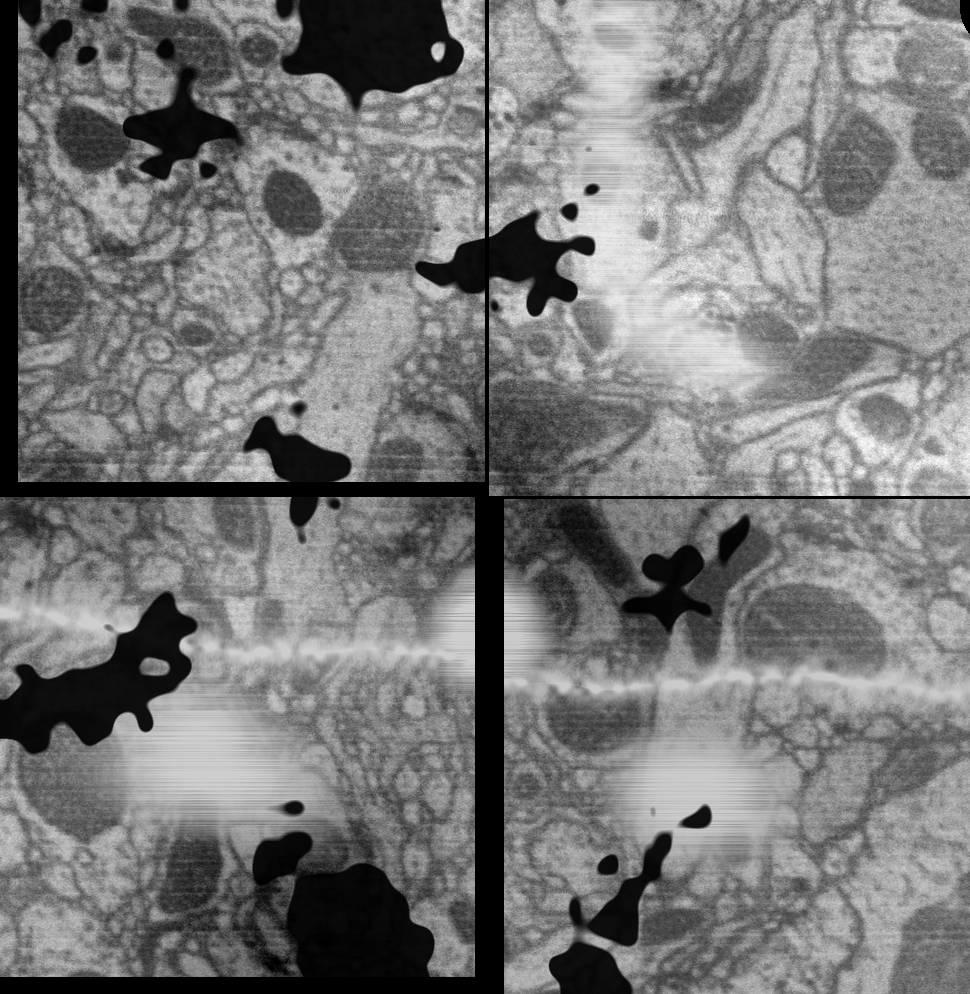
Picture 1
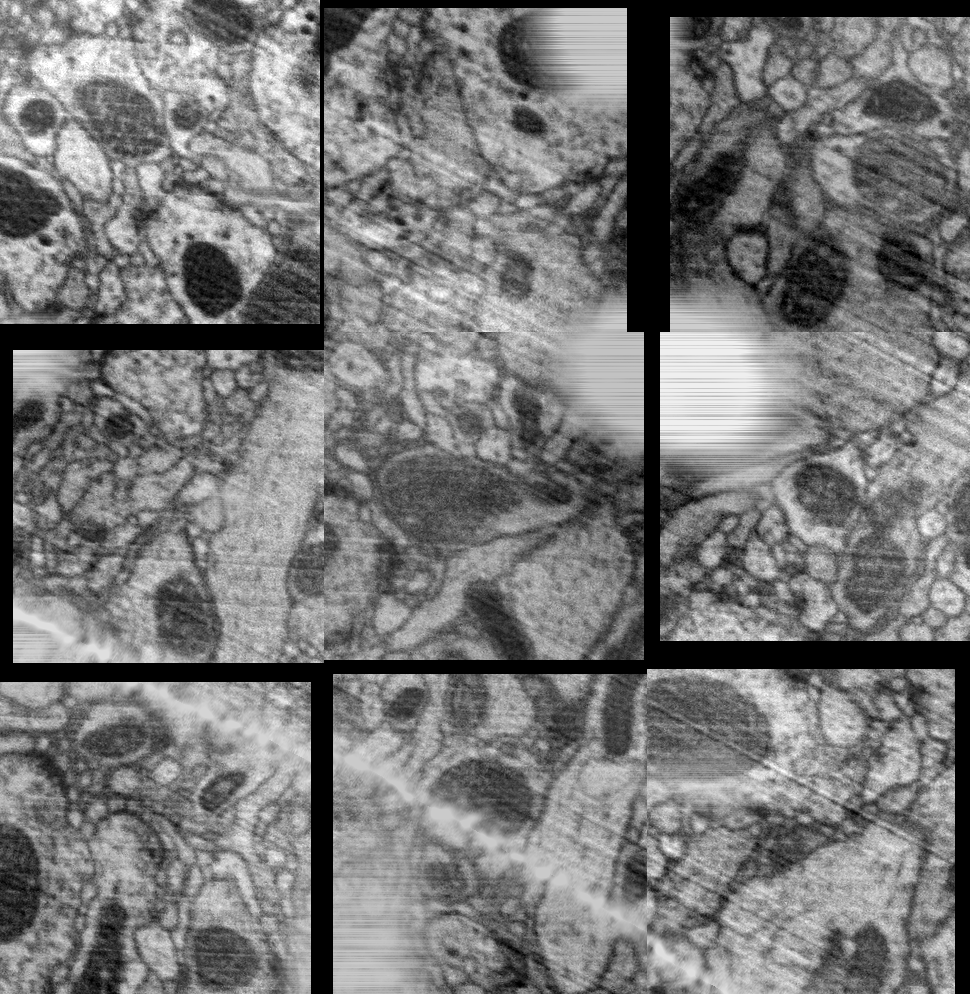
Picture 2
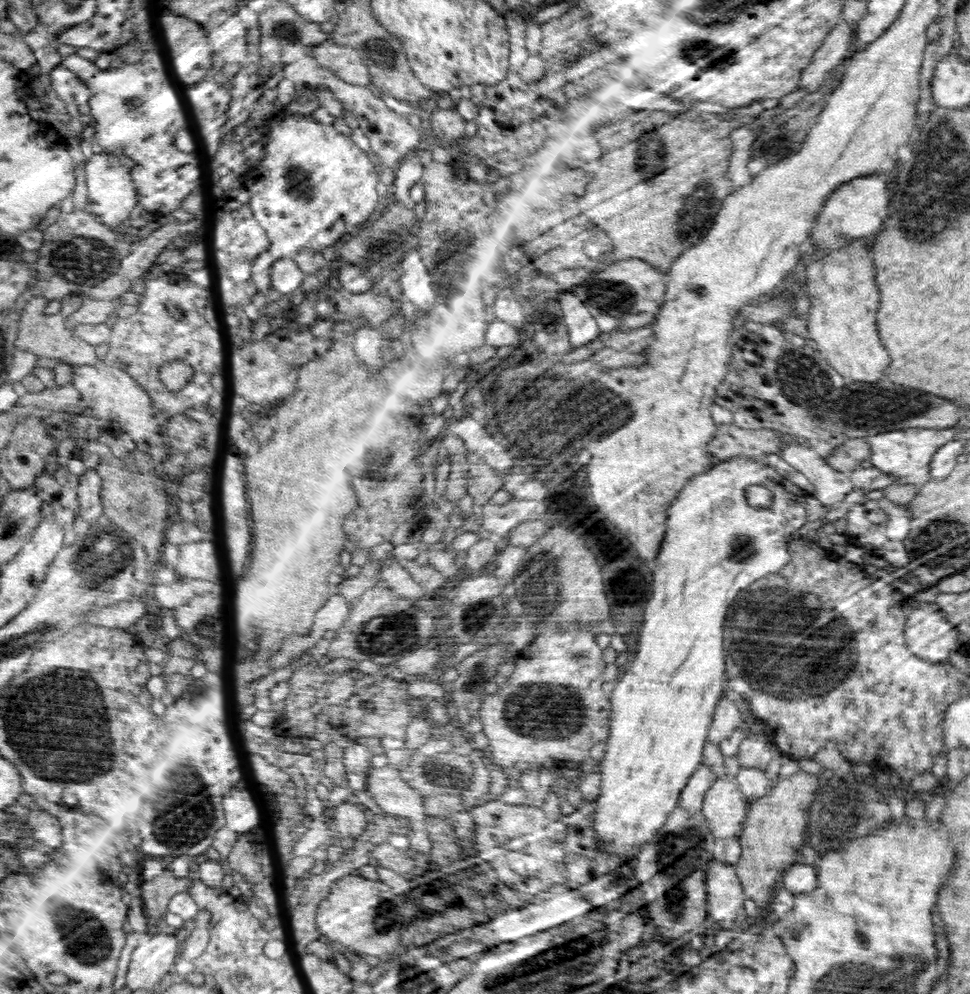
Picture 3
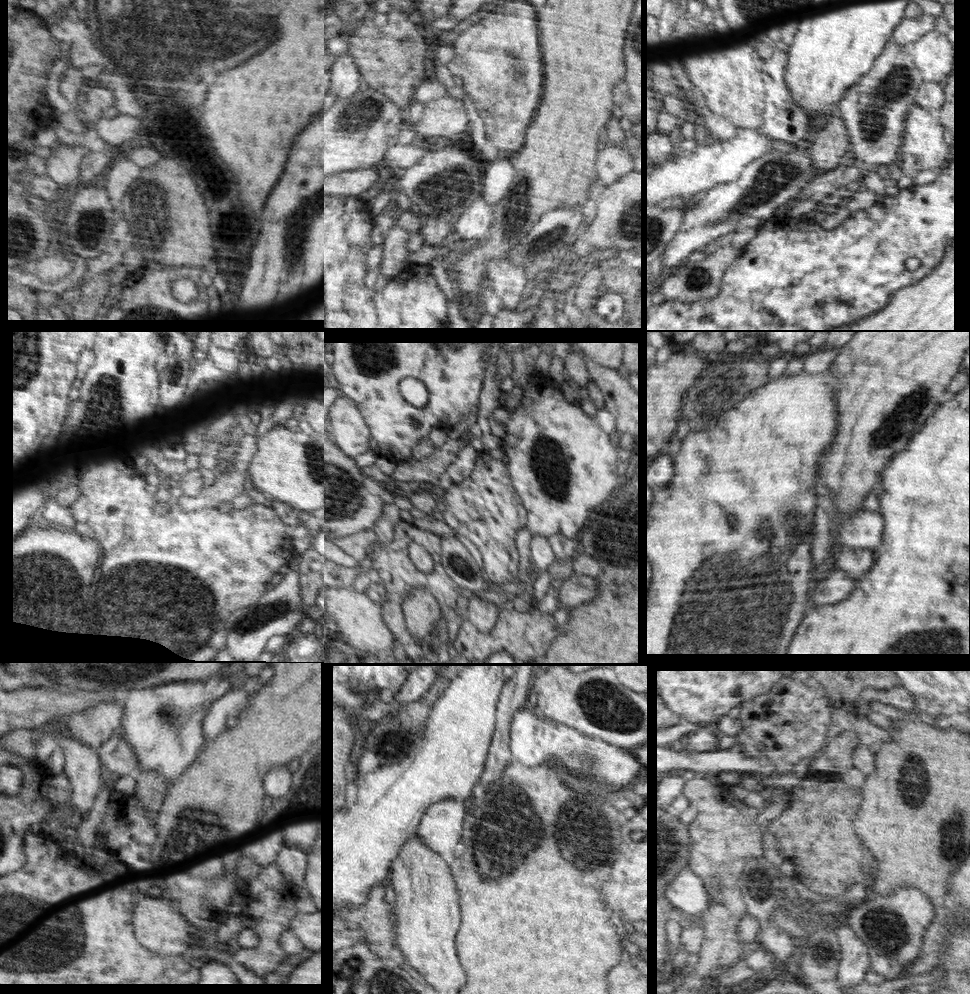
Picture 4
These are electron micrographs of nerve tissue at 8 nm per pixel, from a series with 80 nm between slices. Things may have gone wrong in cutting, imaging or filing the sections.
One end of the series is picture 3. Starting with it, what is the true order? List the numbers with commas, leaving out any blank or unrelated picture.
3, 4, 1, 2

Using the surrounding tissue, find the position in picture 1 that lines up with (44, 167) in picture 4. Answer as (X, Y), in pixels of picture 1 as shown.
(425, 554)

